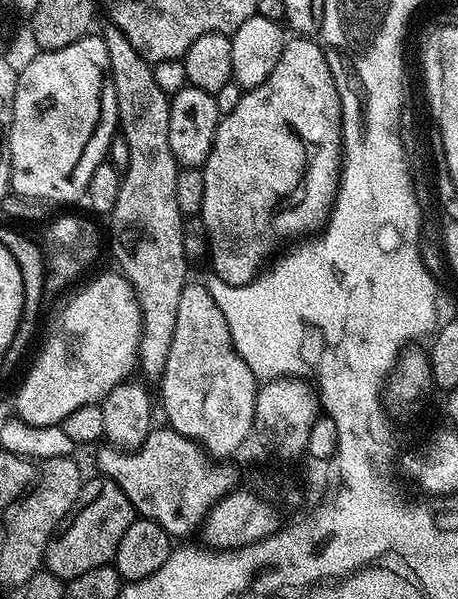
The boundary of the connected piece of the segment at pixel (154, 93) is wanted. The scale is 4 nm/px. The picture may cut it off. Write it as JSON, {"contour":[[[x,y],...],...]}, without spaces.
{"contour":[[[114,26],[102,32],[106,42],[106,54],[110,54],[110,70],[116,91],[118,106],[118,132],[129,147],[129,166],[122,172],[118,202],[110,214],[112,220],[112,252],[116,255],[119,271],[132,283],[136,301],[140,307],[140,355],[138,372],[146,379],[158,382],[166,370],[166,358],[170,358],[170,341],[174,339],[174,325],[178,319],[178,301],[185,284],[189,283],[190,261],[183,252],[185,217],[178,210],[178,197],[174,195],[178,165],[170,150],[170,97],[154,82],[152,64],[144,60],[130,46],[126,34]]]}

